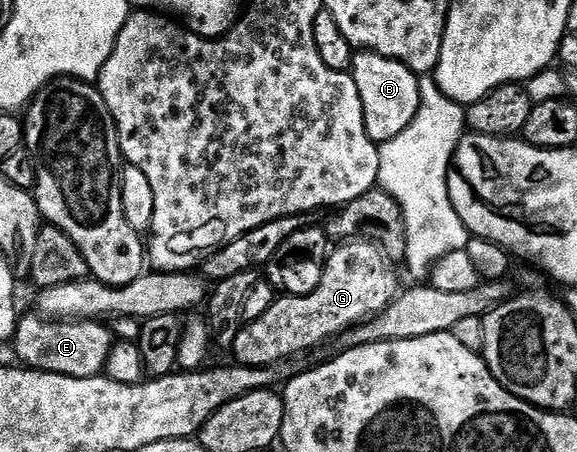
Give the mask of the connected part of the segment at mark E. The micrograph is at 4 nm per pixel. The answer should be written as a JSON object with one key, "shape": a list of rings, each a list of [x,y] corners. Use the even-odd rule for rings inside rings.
{"shape":[[[39,313],[21,314],[16,321],[16,355],[25,367],[33,367],[35,371],[49,371],[66,377],[94,377],[104,375],[104,366],[110,357],[110,349],[114,342],[109,324],[94,319],[49,319]]]}

